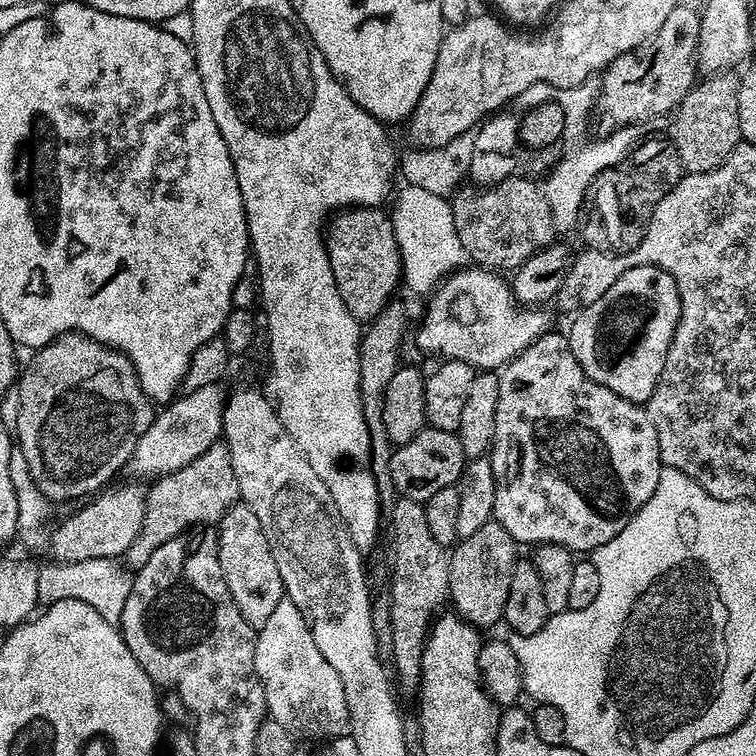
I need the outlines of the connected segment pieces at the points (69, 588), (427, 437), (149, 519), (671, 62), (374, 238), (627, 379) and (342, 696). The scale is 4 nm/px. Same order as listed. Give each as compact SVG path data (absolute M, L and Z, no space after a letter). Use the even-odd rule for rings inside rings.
M86 559L84 562L60 564L48 562L48 565L41 565L38 576L39 603L47 606L66 598L77 598L94 607L106 621L117 625L132 585L131 573L123 565L118 565L116 560L110 559Z
M424 427L410 442L399 445L393 451L388 465L393 489L403 499L429 500L438 490L453 487L464 472L466 457L462 450L462 442L455 432Z
M224 442L210 446L210 450L194 458L194 462L182 466L182 470L174 470L169 476L159 477L153 484L156 485L149 487L144 497L144 525L126 553L127 567L132 570L141 568L162 542L170 542L170 538L197 526L215 525L226 510L241 499L230 450Z
M681 6L670 10L666 22L642 46L634 46L626 54L614 58L614 62L604 69L598 80L598 95L595 100L595 111L600 112L600 124L604 130L627 128L640 124L643 120L652 120L655 116L664 116L675 113L680 107L682 98L692 89L698 80L698 34L700 33L700 12L697 9Z
M380 206L343 209L329 219L326 243L330 270L334 270L334 282L342 302L346 302L346 310L355 320L370 322L390 303L396 287L402 284L400 250L391 215Z
M653 264L625 267L614 286L598 302L581 308L573 320L572 329L566 332L568 345L586 375L622 398L647 405L680 321L680 295L674 278Z
M280 600L278 606L274 606L274 614L270 614L270 618L266 618L264 625L257 631L254 666L266 694L268 716L278 722L278 726L291 732L293 737L305 736L308 740L327 742L337 736L349 735L352 723L350 710L346 706L346 690L342 690L342 678L338 678L338 670L334 670L334 666L322 658L322 650L318 650L314 643L307 618L292 600Z

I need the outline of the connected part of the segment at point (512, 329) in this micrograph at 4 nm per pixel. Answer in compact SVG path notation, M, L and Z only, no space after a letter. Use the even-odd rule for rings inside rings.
M479 266L461 267L459 271L440 280L434 291L427 297L428 309L420 320L420 329L416 332L416 344L432 356L444 360L466 362L477 370L500 370L509 364L522 350L526 350L538 337L549 331L548 316L544 310L524 307L517 304L512 285L503 275Z

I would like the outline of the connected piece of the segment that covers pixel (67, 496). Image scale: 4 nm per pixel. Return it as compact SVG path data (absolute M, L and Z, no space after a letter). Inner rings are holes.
M80 332L57 336L46 347L35 349L33 356L18 377L20 409L14 436L22 454L26 454L26 466L30 466L30 478L34 478L38 490L52 502L79 501L101 491L113 479L111 476L131 460L138 438L150 426L154 404L142 390L130 358Z

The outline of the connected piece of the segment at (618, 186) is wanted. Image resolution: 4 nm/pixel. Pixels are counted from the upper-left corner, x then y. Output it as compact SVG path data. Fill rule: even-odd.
M652 136L649 140L642 142L640 140L617 165L602 170L586 189L578 223L578 233L580 232L581 238L588 243L585 245L594 252L615 252L617 254L635 252L646 234L648 223L658 202L662 202L666 194L670 194L672 187L680 181L681 175L678 150L671 139L663 140L660 136Z

